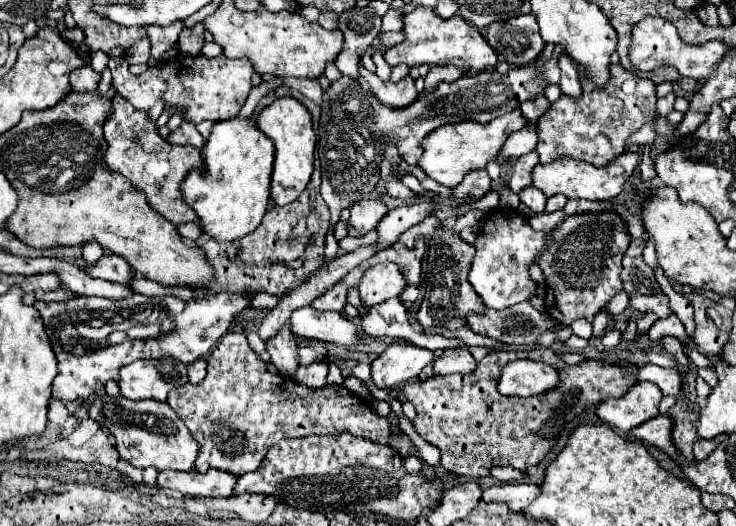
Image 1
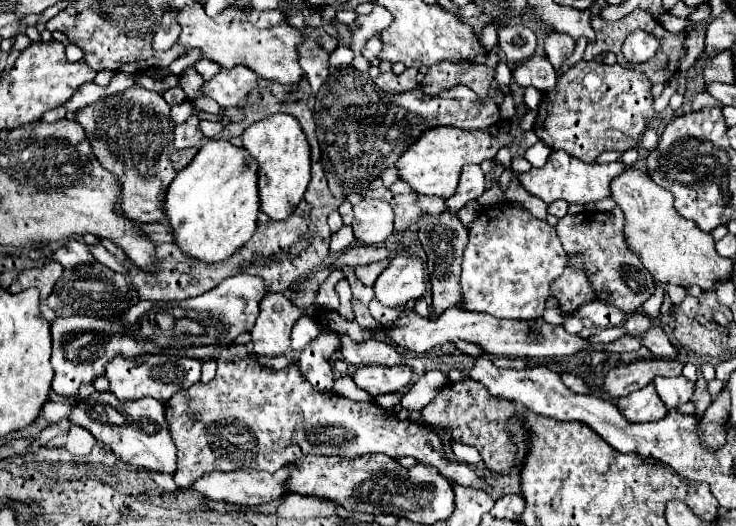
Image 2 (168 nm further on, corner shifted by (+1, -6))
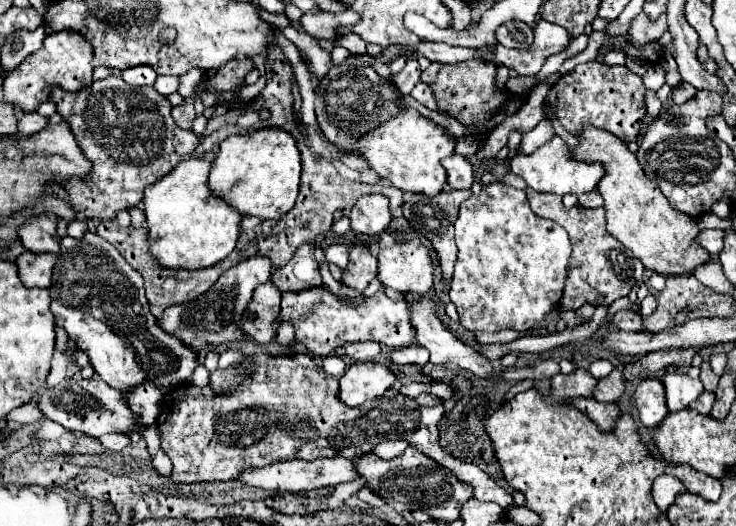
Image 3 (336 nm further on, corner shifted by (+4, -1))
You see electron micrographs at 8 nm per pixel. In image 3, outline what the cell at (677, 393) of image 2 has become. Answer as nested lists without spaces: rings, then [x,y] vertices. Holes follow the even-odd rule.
[[[668,372],[662,378],[662,382],[666,386],[666,402],[668,402],[670,412],[686,408],[690,402],[694,402],[704,392],[702,382],[690,378],[688,374]]]

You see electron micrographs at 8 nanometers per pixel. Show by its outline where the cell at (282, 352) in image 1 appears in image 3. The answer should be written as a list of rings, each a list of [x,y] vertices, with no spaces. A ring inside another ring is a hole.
[[[260,284],[254,288],[252,300],[248,302],[238,326],[258,344],[266,344],[276,336],[280,316],[280,290],[272,284]]]

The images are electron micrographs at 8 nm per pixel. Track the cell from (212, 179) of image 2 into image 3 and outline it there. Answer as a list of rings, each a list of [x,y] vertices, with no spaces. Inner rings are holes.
[[[186,158],[162,180],[144,190],[144,214],[148,224],[148,248],[162,268],[202,270],[224,260],[240,234],[242,216],[216,200],[206,186],[210,162],[204,158]]]

